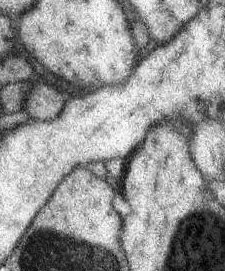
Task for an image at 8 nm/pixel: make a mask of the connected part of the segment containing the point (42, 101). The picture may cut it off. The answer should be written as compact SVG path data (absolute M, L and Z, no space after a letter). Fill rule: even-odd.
M34 83L24 94L22 109L27 112L29 118L46 121L59 114L64 102L55 88L43 83Z

